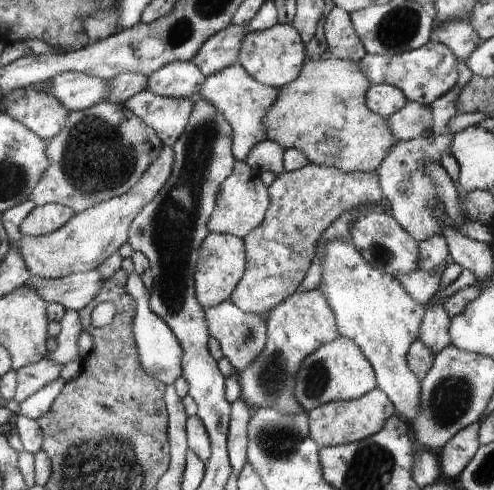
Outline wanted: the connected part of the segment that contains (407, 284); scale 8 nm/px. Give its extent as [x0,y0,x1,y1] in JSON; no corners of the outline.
[395,256,453,305]

